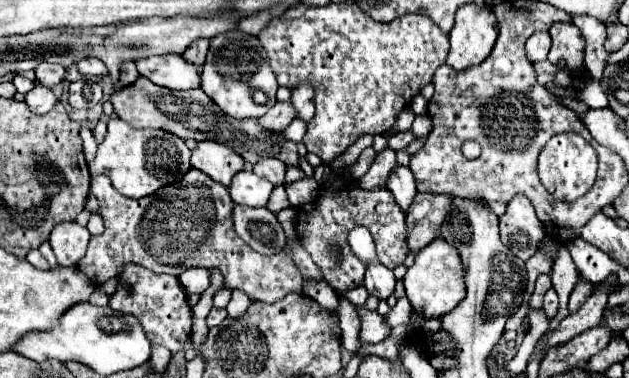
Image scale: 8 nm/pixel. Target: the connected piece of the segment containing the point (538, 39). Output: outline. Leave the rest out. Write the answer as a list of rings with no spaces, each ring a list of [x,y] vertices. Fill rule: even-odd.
[[[533,33],[533,35],[527,39],[527,43],[525,43],[527,59],[529,59],[531,63],[537,63],[537,61],[547,59],[549,47],[551,47],[551,37],[549,37],[549,33]]]

